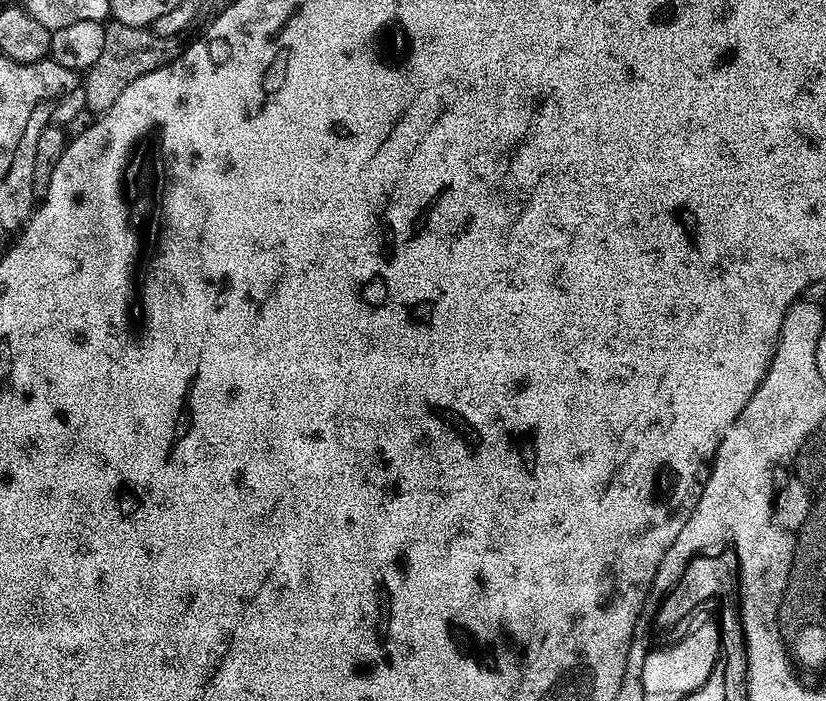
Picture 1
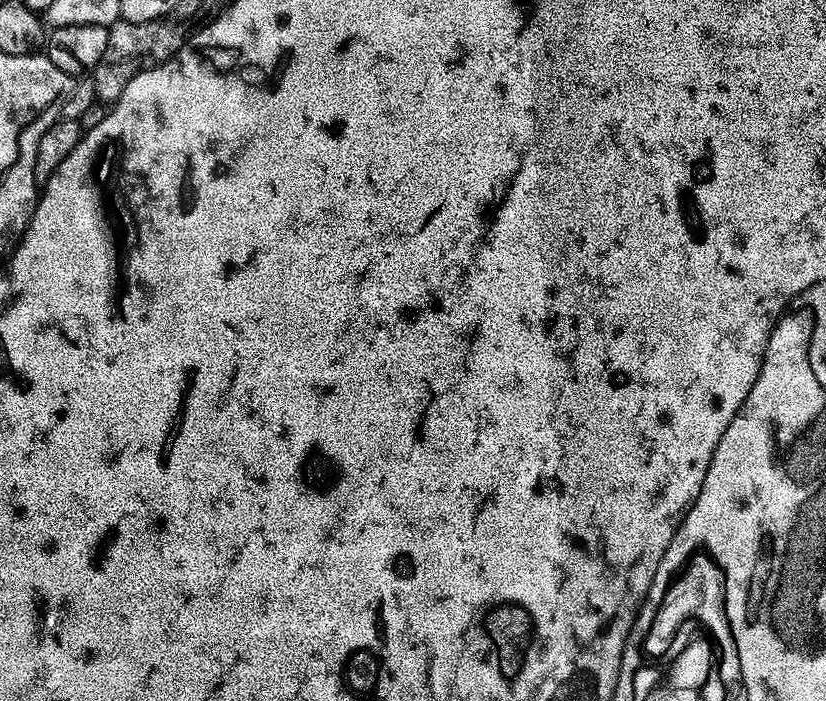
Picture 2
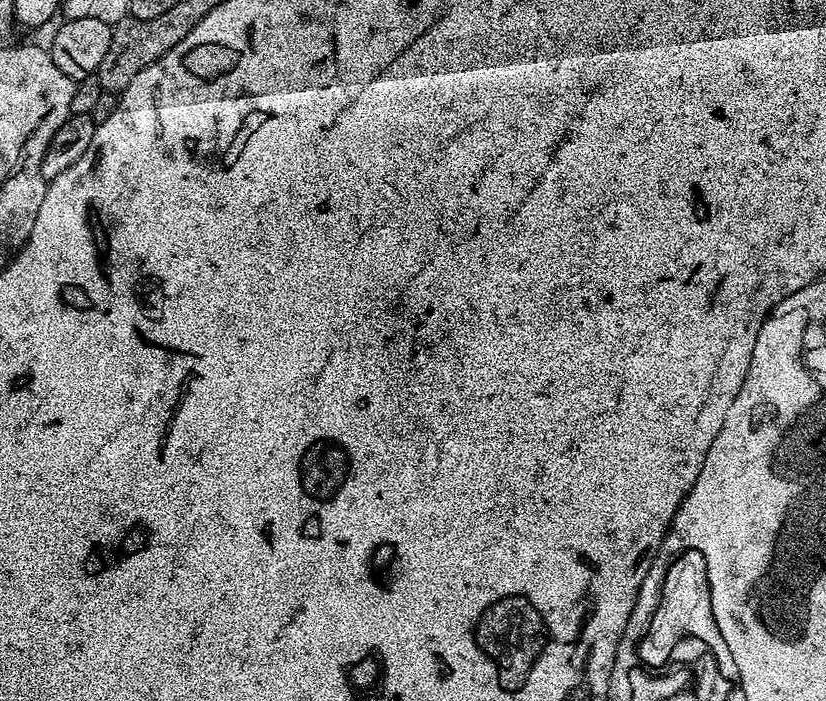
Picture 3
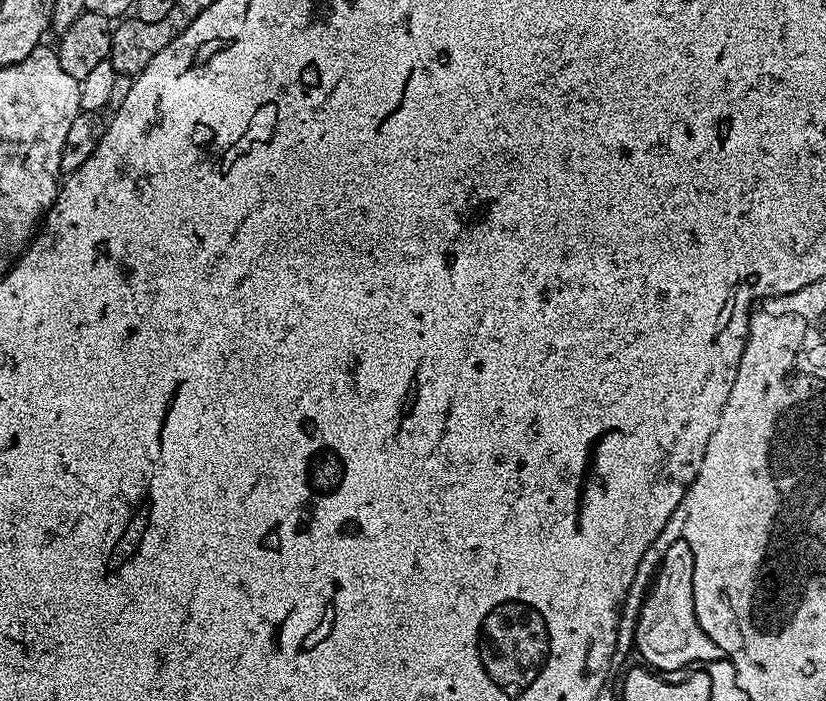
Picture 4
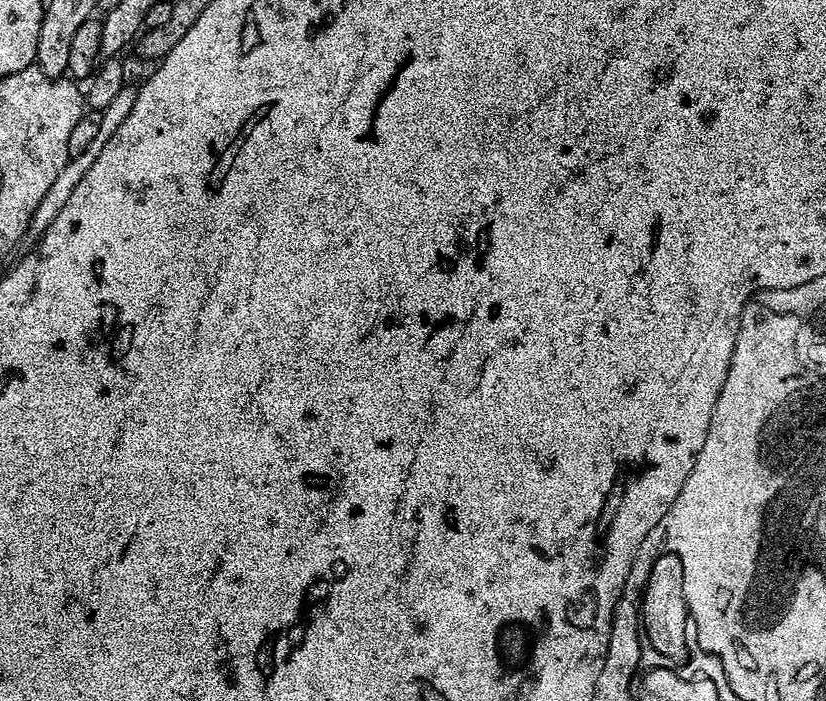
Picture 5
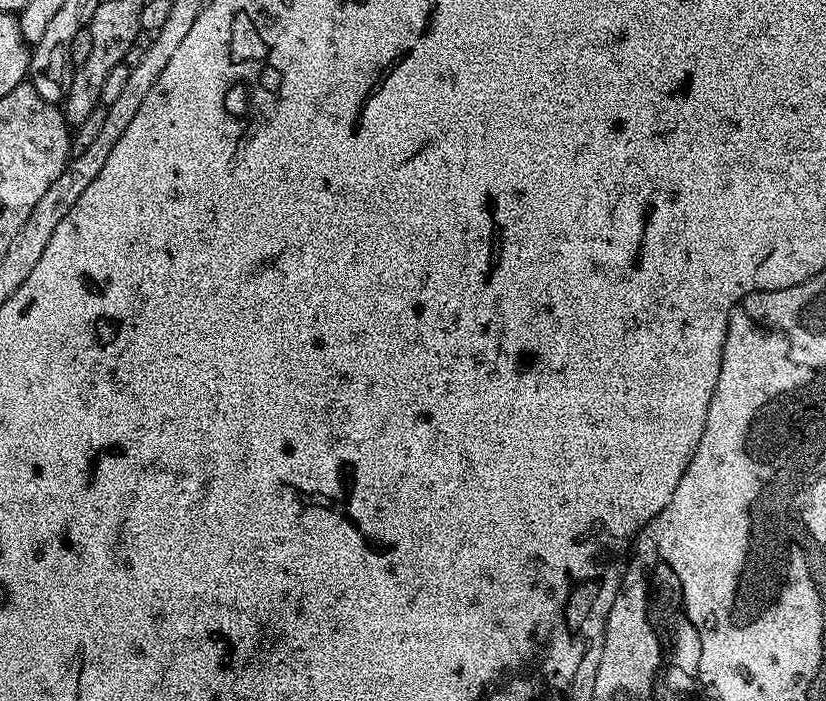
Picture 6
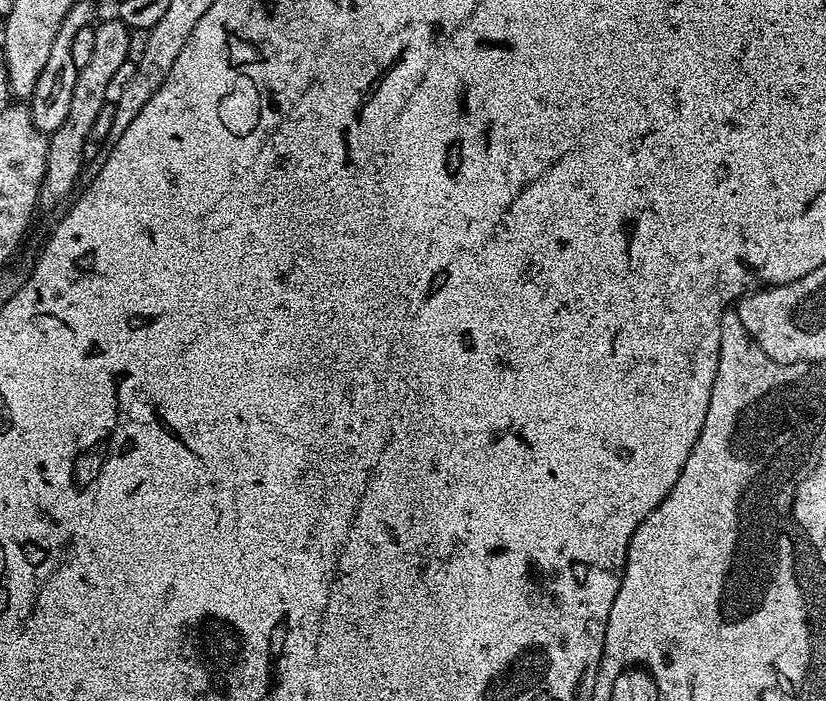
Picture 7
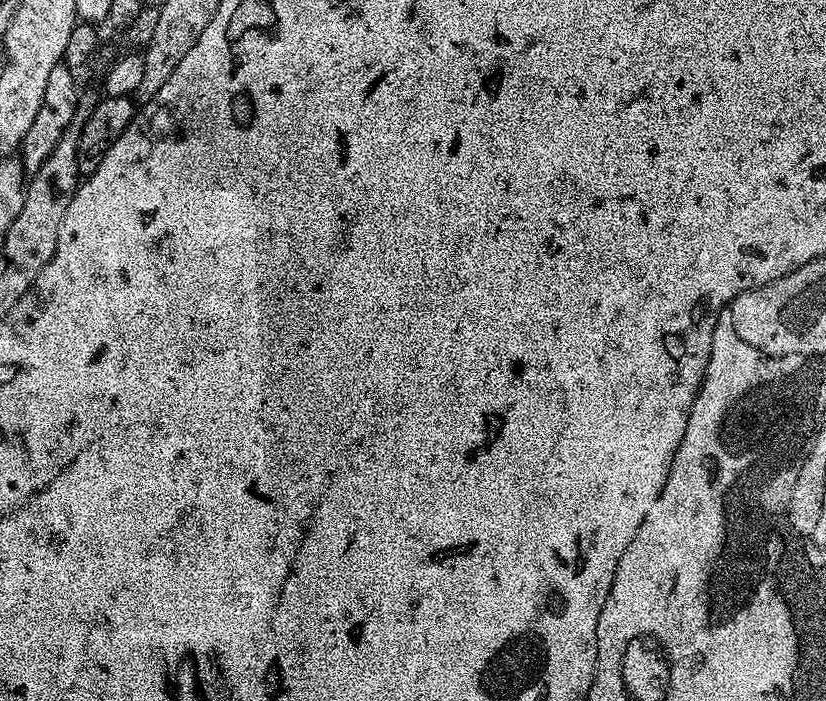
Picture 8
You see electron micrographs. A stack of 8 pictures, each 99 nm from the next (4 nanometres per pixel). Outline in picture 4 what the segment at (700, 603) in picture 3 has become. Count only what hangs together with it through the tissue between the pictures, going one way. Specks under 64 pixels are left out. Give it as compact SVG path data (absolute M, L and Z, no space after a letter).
M676 544L674 548L666 550L662 563L656 569L656 578L650 578L646 582L644 605L636 608L636 616L632 620L632 632L636 638L640 638L640 642L636 642L626 653L626 660L634 668L682 668L690 664L688 658L696 656L696 652L712 652L712 656L718 656L692 618L690 566L690 550L684 544Z

